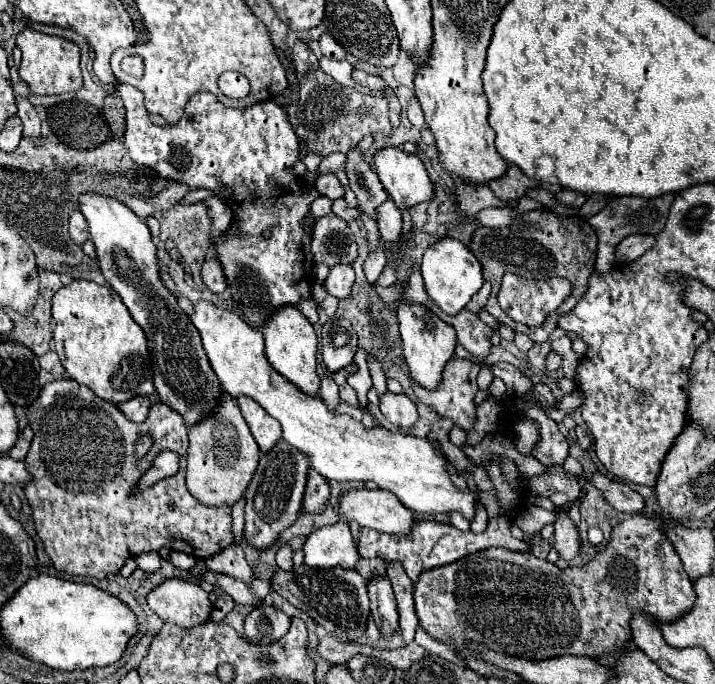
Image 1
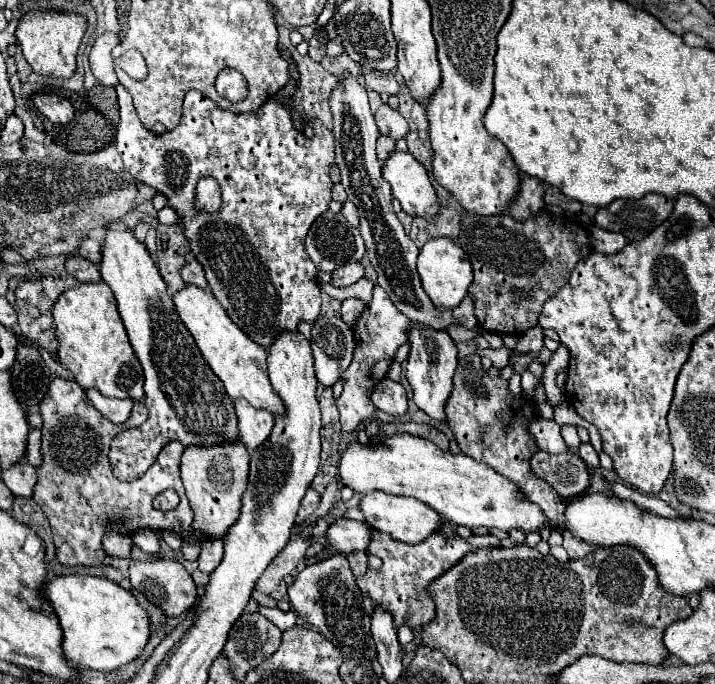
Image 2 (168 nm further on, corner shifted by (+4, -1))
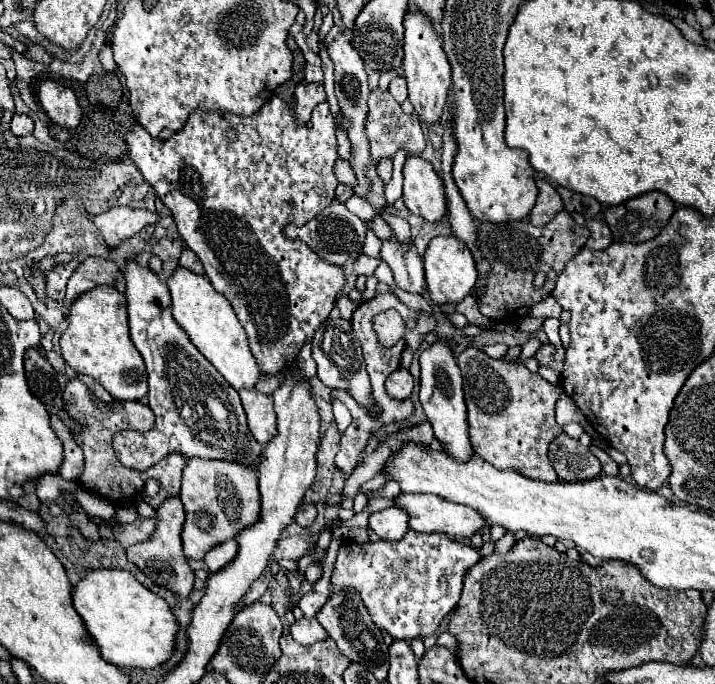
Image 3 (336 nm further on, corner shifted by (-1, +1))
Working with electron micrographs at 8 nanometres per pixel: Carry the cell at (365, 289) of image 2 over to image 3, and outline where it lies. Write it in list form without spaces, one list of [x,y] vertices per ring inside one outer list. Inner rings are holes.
[[[340,296],[340,298],[336,300],[336,306],[338,306],[340,316],[342,316],[344,320],[350,320],[352,312],[356,310],[356,304],[354,304],[354,302],[350,302],[350,298],[348,298],[348,296]]]

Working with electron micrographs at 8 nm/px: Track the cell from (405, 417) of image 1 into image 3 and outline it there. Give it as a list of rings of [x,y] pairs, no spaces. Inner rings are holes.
[[[398,368],[394,370],[388,380],[386,380],[386,390],[392,398],[408,398],[412,394],[412,388],[414,388],[414,378],[412,374],[406,370],[406,368]]]

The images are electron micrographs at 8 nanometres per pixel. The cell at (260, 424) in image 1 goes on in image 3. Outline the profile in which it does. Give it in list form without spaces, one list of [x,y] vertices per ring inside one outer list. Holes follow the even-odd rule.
[[[240,390],[242,406],[248,416],[248,428],[260,444],[266,444],[276,434],[276,414],[272,398],[258,390]]]

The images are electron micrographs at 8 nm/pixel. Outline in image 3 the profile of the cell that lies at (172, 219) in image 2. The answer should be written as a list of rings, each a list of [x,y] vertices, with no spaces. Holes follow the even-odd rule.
[[[114,206],[105,214],[93,216],[88,214],[90,220],[102,232],[104,239],[110,246],[120,246],[124,238],[134,236],[146,224],[152,224],[160,218],[158,212],[150,212],[146,208],[131,208],[129,206]]]

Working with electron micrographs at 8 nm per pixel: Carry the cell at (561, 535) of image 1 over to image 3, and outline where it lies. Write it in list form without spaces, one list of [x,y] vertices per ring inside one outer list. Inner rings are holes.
[[[468,346],[456,358],[456,362],[464,376],[470,440],[474,452],[496,468],[516,470],[532,480],[556,482],[556,472],[546,452],[548,442],[564,432],[554,418],[554,404],[560,388],[550,386],[538,372],[530,372],[524,364],[494,360],[476,346]]]

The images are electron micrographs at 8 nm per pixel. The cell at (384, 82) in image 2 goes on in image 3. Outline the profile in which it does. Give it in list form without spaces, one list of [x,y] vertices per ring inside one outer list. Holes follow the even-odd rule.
[[[394,78],[390,82],[390,94],[402,104],[408,98],[408,90],[406,90],[406,78]]]

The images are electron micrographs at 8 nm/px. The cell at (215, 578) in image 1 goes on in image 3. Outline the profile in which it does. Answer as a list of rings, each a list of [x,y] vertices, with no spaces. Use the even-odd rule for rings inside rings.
[[[300,620],[300,622],[294,622],[290,626],[290,634],[296,642],[302,642],[302,644],[314,644],[316,640],[326,640],[328,634],[324,630],[324,626],[318,622],[318,620]]]

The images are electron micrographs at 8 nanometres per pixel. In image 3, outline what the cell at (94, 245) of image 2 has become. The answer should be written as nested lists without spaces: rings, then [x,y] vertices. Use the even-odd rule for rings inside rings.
[[[88,258],[86,262],[82,262],[82,266],[78,266],[78,270],[72,274],[68,288],[66,288],[66,298],[64,304],[70,306],[80,294],[98,288],[98,286],[114,286],[116,280],[122,276],[122,268],[118,264],[114,264],[112,260],[104,260],[104,258]]]

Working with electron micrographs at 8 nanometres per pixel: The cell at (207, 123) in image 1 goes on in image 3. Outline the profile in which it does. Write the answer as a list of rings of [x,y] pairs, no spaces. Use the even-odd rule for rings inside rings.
[[[272,96],[258,112],[254,112],[252,116],[236,116],[236,114],[202,114],[202,112],[194,112],[188,120],[188,124],[176,132],[170,140],[162,142],[158,138],[152,138],[140,124],[134,124],[132,130],[126,134],[126,144],[128,144],[128,152],[130,152],[130,158],[134,160],[134,164],[138,166],[138,170],[142,172],[142,176],[152,184],[152,188],[156,190],[158,198],[164,202],[164,206],[170,210],[176,226],[178,226],[178,232],[180,236],[184,238],[184,242],[188,244],[190,250],[194,250],[198,254],[198,258],[202,260],[204,264],[204,270],[206,270],[206,276],[208,280],[212,282],[212,286],[216,288],[216,292],[224,294],[230,304],[232,304],[232,310],[236,314],[236,318],[240,320],[242,328],[246,330],[246,336],[248,336],[248,346],[258,362],[258,368],[262,374],[268,374],[268,376],[274,376],[274,374],[280,374],[288,364],[292,364],[298,356],[298,352],[302,350],[302,346],[306,342],[312,340],[314,332],[318,330],[318,326],[328,318],[330,310],[334,308],[334,302],[340,294],[340,290],[344,288],[346,284],[346,276],[344,276],[344,270],[340,266],[332,266],[328,262],[324,262],[322,258],[318,258],[316,252],[312,252],[302,240],[288,240],[284,234],[282,234],[282,228],[288,224],[288,222],[294,222],[298,226],[304,226],[308,224],[314,216],[318,216],[328,204],[332,204],[334,200],[334,188],[338,186],[338,180],[334,176],[334,162],[338,160],[338,154],[336,154],[336,148],[338,148],[338,142],[336,142],[336,130],[334,130],[334,116],[330,112],[330,106],[328,102],[326,104],[318,104],[316,108],[316,126],[308,128],[308,126],[298,126],[294,120],[294,116],[290,114],[290,108],[286,102],[282,102],[278,96]]]

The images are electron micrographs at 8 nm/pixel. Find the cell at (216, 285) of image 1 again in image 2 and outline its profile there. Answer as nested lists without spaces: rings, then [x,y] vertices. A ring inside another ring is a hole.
[[[191,258],[185,266],[183,266],[183,272],[181,272],[185,284],[193,284],[197,288],[207,288],[207,278],[205,278],[205,272],[203,272],[203,266]]]

